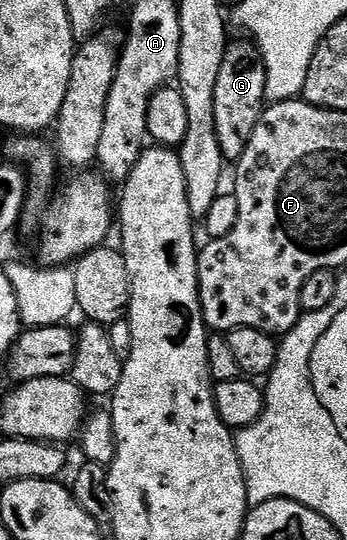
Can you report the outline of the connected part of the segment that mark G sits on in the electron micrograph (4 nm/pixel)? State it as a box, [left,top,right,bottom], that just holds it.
[216,38,266,161]

